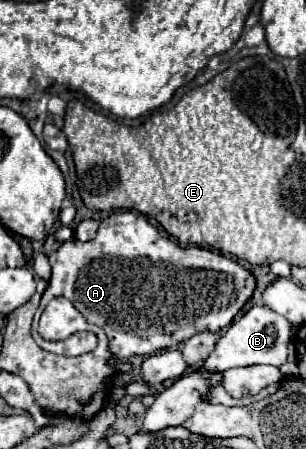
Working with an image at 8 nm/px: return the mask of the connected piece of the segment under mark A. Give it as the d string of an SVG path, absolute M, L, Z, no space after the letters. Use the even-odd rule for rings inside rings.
M117 212L109 218L99 222L99 232L89 242L79 242L71 238L63 242L55 252L49 254L51 262L51 278L47 290L43 292L39 307L32 322L32 336L37 345L53 354L65 356L79 356L83 352L91 352L97 346L97 338L91 332L77 332L67 340L52 342L43 340L38 333L38 324L43 308L57 296L65 296L73 302L73 306L95 326L101 326L107 332L109 348L115 358L131 358L131 356L151 356L153 352L165 348L165 336L173 336L183 328L197 328L219 332L221 328L229 326L243 304L251 298L255 290L255 278L235 260L225 258L223 254L199 246L181 248L175 244L165 232L157 226L149 224L149 220L139 212Z

